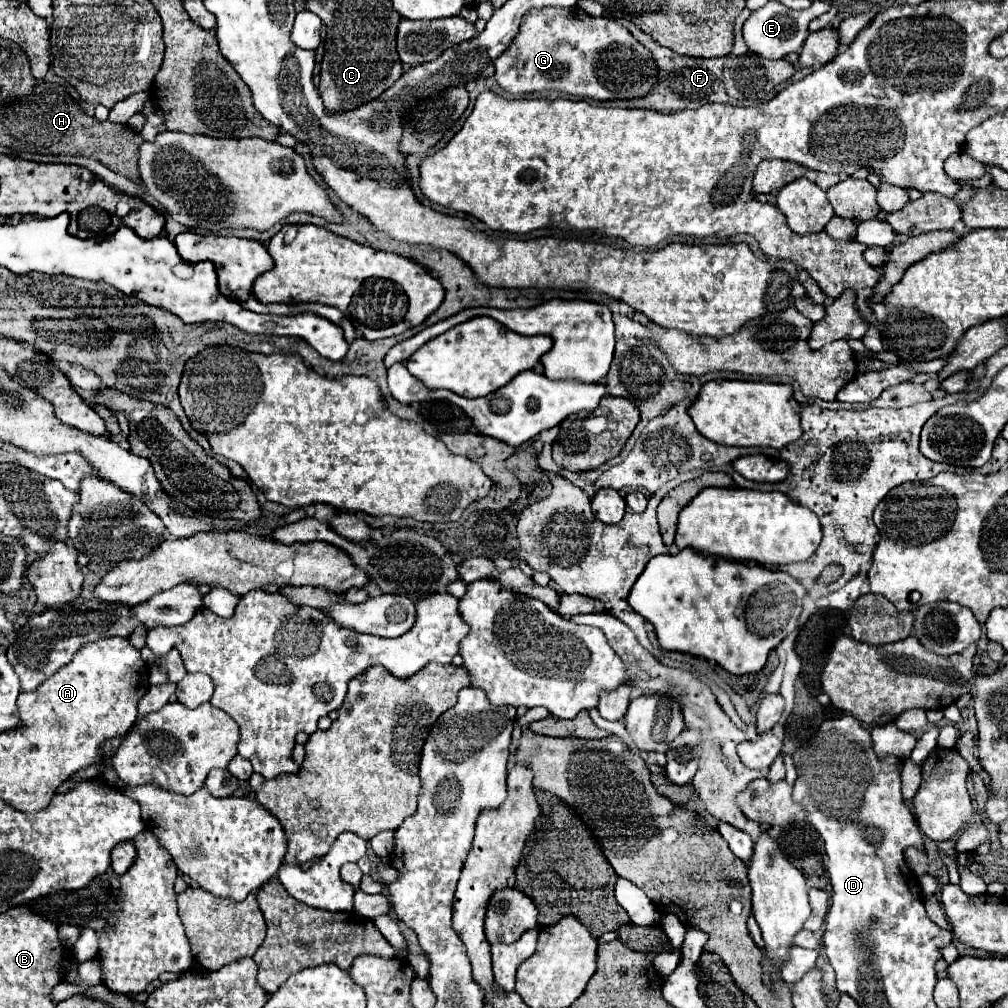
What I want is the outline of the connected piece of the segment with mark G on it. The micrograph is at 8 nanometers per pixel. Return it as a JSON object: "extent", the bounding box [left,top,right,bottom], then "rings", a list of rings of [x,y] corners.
{"extent":[494,8,658,102],"rings":[[[542,8],[532,10],[524,16],[522,26],[508,50],[494,62],[496,82],[510,94],[530,94],[530,92],[562,92],[576,98],[592,98],[598,102],[606,100],[634,100],[646,96],[658,86],[658,66],[646,46],[638,44],[634,36],[616,20],[604,16],[590,16],[582,8]]]}

